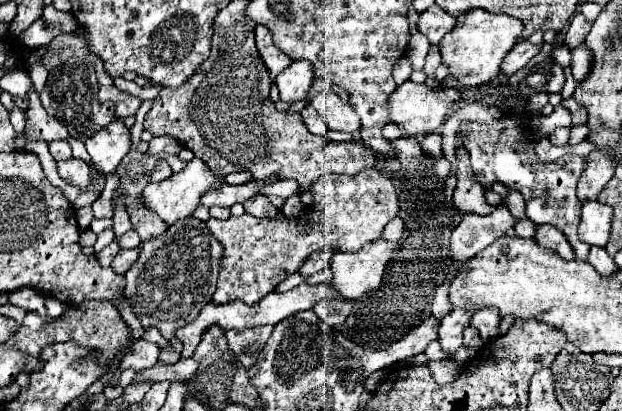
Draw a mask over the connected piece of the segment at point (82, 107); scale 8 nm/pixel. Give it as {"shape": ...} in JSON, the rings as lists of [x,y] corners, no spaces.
{"shape":[[[66,57],[62,59],[54,69],[50,69],[48,77],[48,87],[40,93],[40,101],[46,109],[48,115],[58,119],[70,133],[70,137],[78,141],[90,139],[94,133],[110,125],[114,121],[114,105],[112,103],[98,103],[98,85],[96,85],[96,75],[94,67],[86,57]]]}

